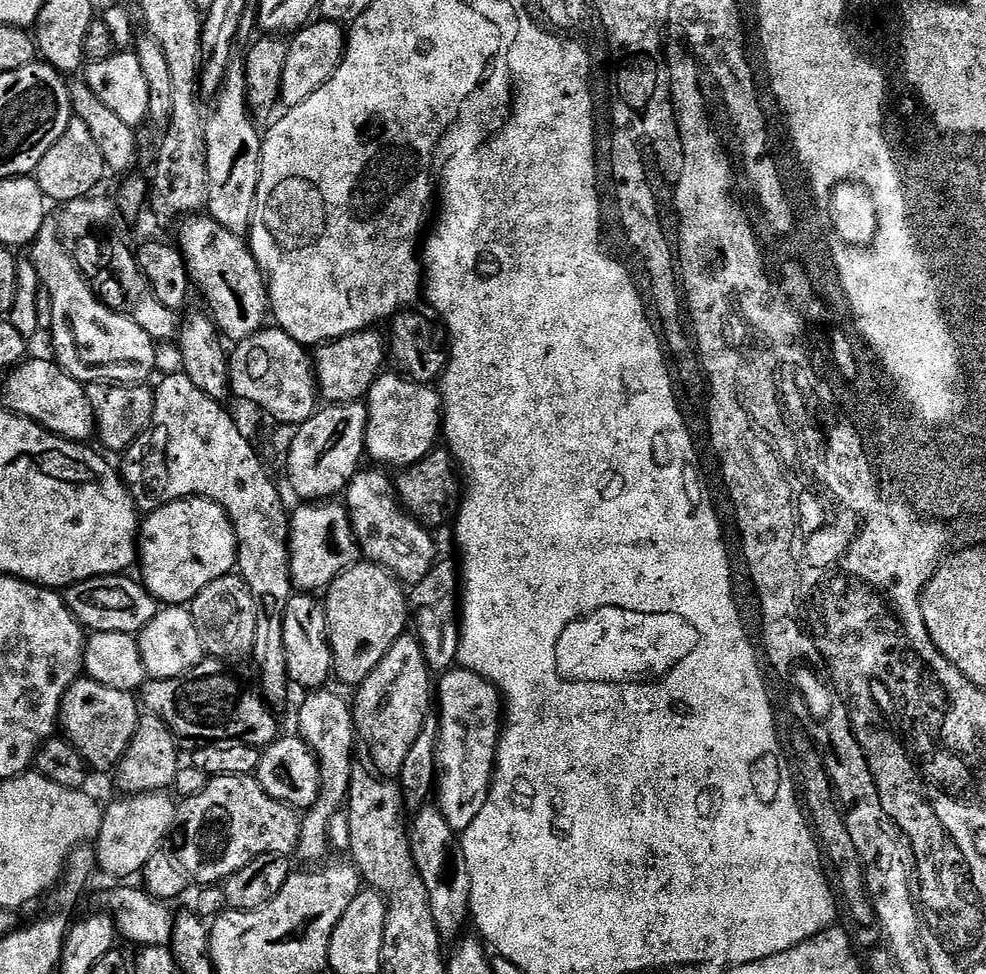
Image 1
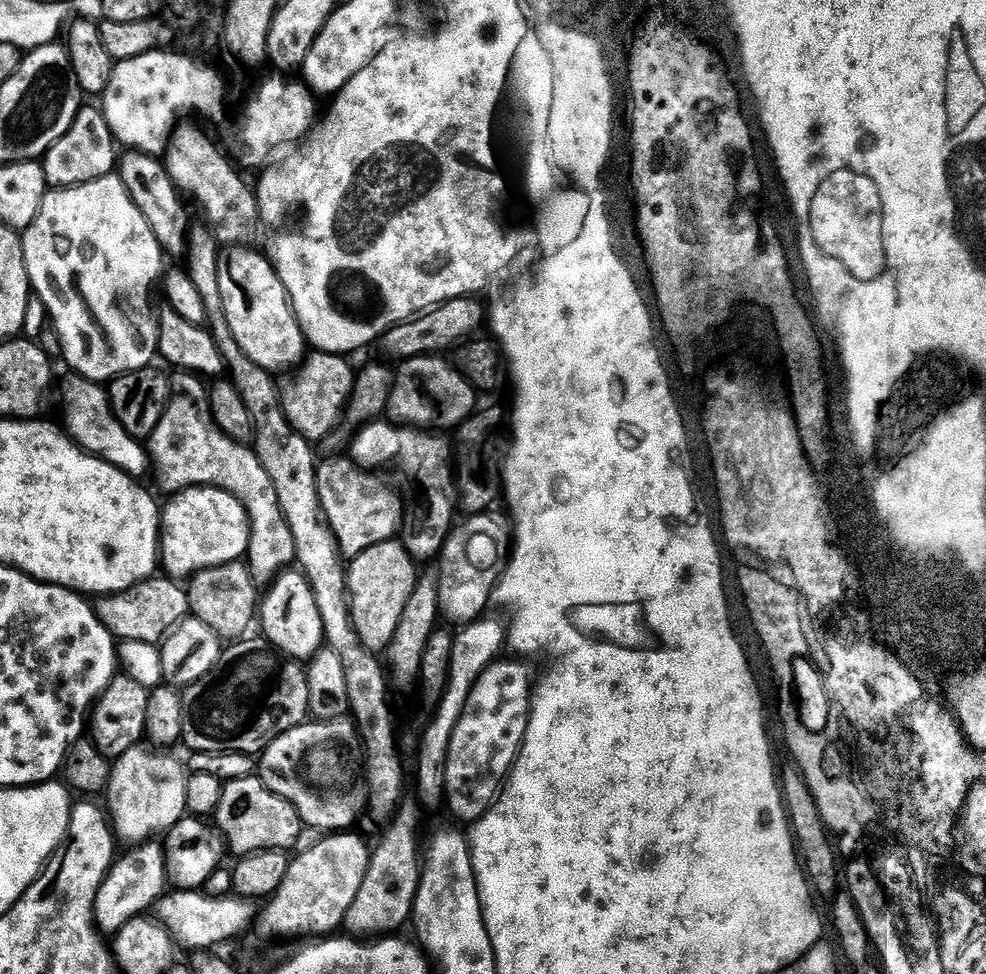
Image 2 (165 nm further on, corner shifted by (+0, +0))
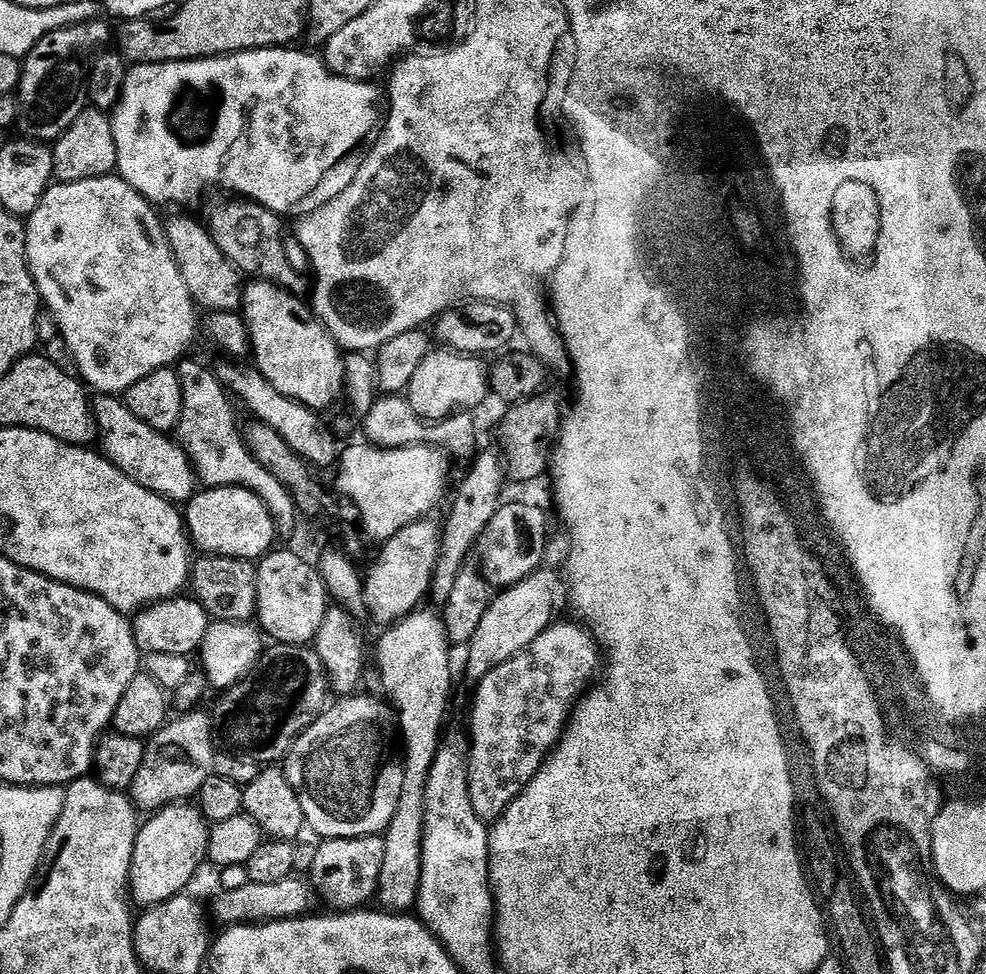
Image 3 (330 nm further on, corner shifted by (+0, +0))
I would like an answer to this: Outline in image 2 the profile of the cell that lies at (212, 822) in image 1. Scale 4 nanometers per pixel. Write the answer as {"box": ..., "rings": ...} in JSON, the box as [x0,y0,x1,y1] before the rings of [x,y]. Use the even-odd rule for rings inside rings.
{"box":[214,775,306,858],"rings":[[[255,775],[225,783],[214,824],[224,837],[227,851],[231,855],[233,852],[233,857],[236,858],[275,848],[292,850],[299,842],[300,835],[306,832],[306,825],[300,819],[298,810],[290,802],[286,802],[286,798],[271,792],[263,780]]]}

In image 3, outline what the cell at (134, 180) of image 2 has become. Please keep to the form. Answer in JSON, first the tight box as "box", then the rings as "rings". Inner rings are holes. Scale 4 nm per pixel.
{"box":[166,218,245,314],"rings":[[[184,218],[167,221],[166,224],[168,245],[182,274],[182,282],[186,282],[186,290],[190,290],[190,298],[197,309],[204,311],[205,308],[208,314],[235,312],[244,303],[245,281],[239,270],[222,254],[222,250],[218,250],[211,231],[201,221],[200,224]]]}

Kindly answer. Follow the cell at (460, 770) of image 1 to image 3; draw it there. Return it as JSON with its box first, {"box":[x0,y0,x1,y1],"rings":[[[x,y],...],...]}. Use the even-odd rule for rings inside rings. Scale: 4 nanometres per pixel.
{"box":[466,622,602,822],"rings":[[[554,622],[545,632],[538,634],[538,638],[534,638],[534,642],[530,642],[530,646],[526,650],[522,650],[514,658],[502,662],[502,666],[490,670],[490,674],[486,674],[478,681],[475,685],[476,701],[472,704],[472,749],[467,749],[466,759],[468,761],[470,802],[474,806],[474,814],[478,814],[480,820],[485,822],[494,822],[497,820],[510,806],[510,802],[514,802],[514,798],[518,798],[518,794],[522,794],[522,790],[532,781],[534,774],[538,774],[538,770],[543,766],[545,760],[548,759],[552,749],[559,744],[560,737],[564,735],[564,729],[568,726],[574,705],[589,691],[590,685],[597,679],[597,677],[595,678],[596,667],[599,664],[601,667],[602,656],[598,651],[596,637],[583,623],[560,624],[560,622]]]}

